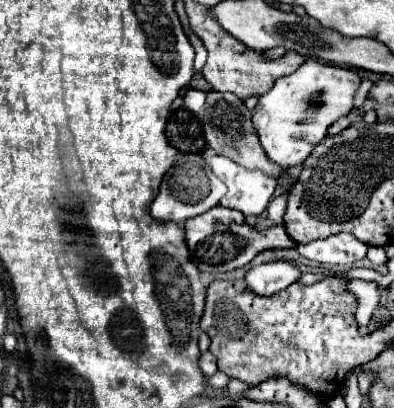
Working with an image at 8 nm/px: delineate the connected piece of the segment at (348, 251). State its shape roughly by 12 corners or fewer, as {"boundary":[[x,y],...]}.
{"boundary":[[350,233],[298,245],[302,257],[328,265],[364,259],[368,247]]}

